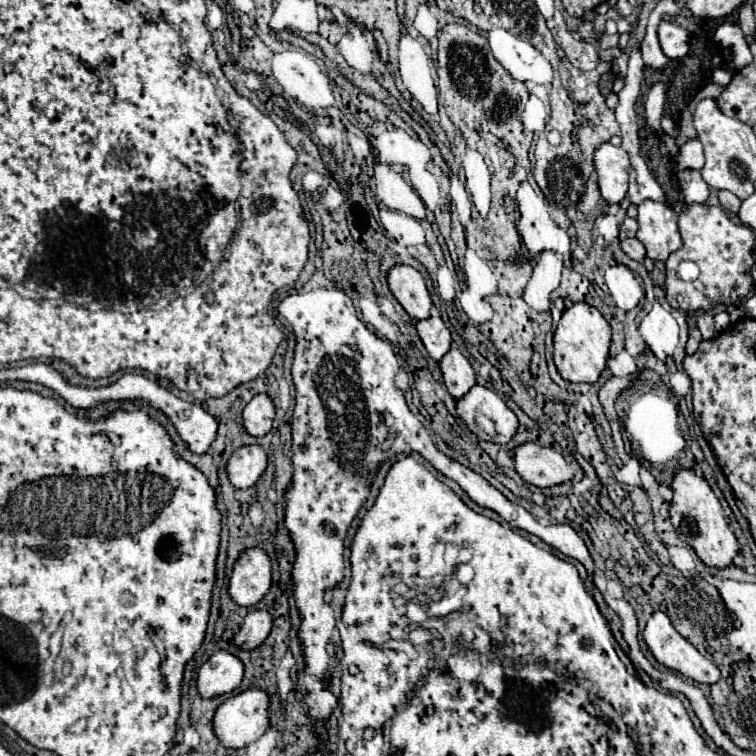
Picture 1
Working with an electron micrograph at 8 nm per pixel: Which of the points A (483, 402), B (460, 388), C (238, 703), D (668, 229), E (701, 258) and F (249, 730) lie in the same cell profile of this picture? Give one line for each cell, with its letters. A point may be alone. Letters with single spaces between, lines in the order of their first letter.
A
B
C F
D
E

